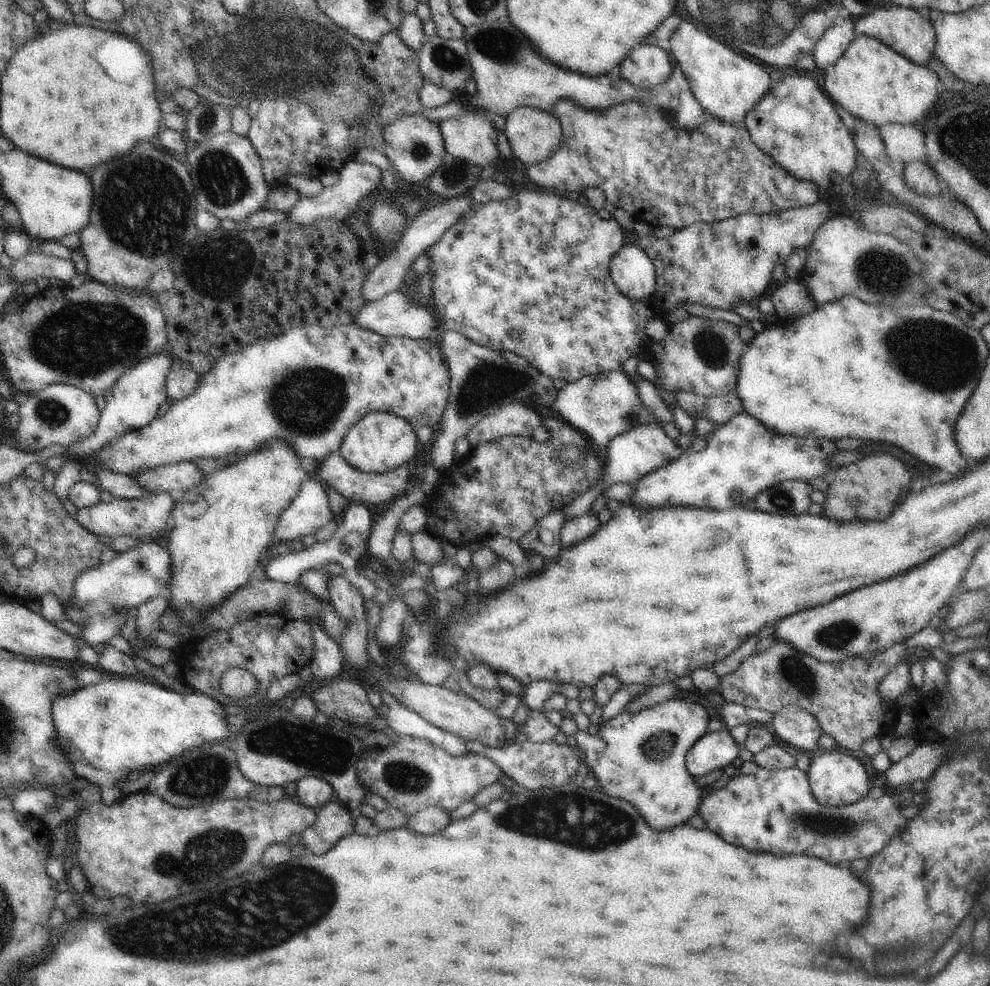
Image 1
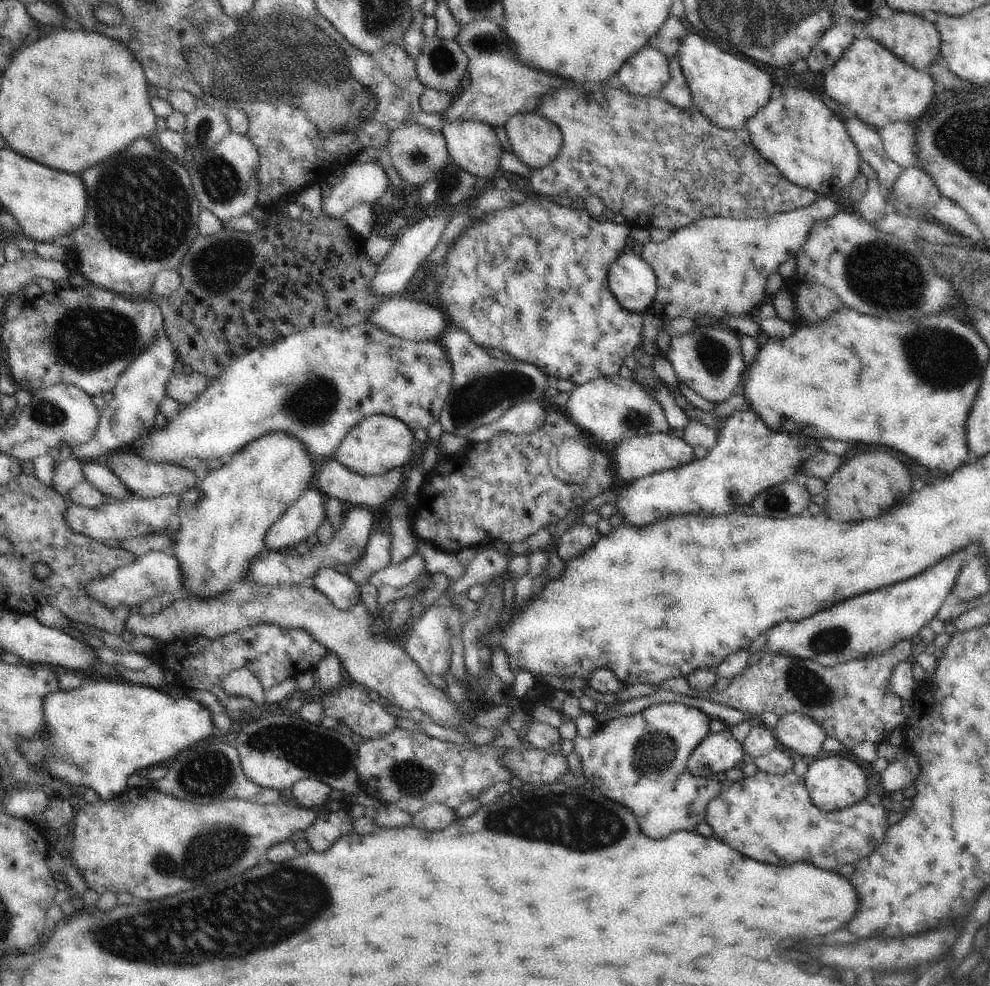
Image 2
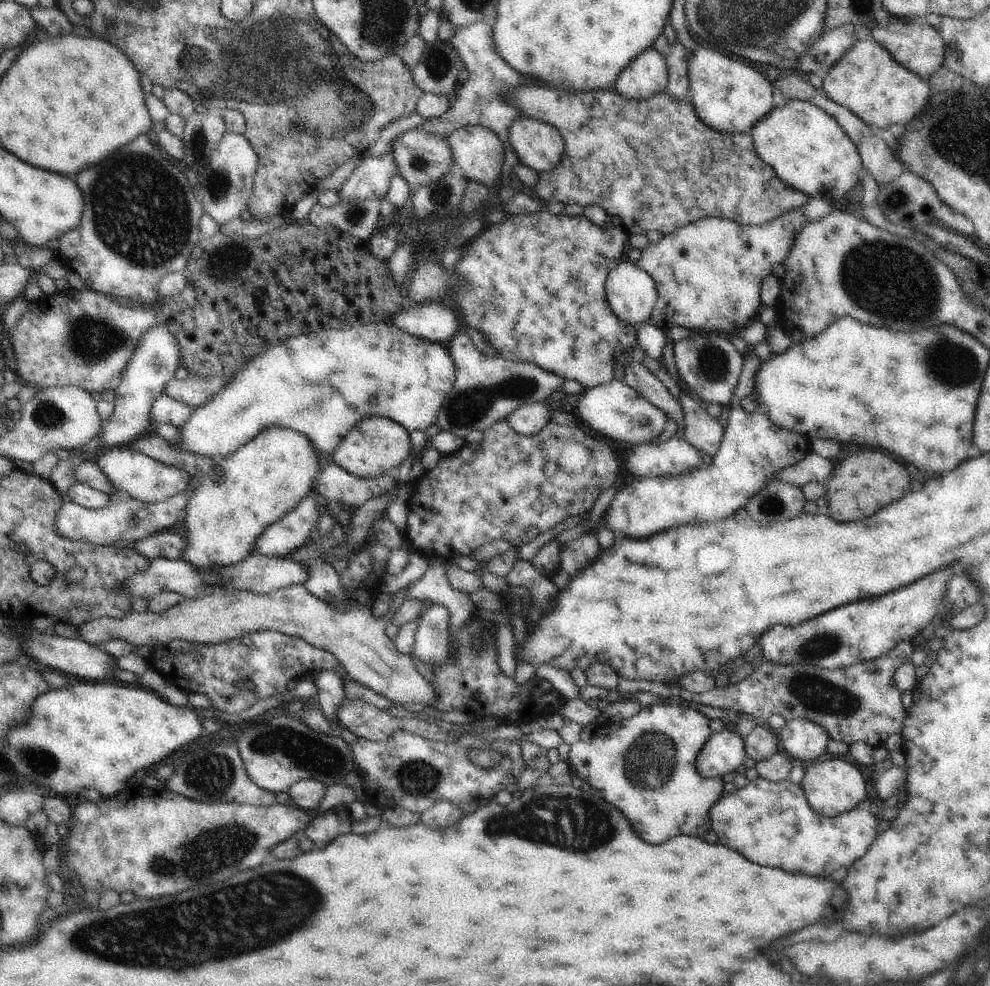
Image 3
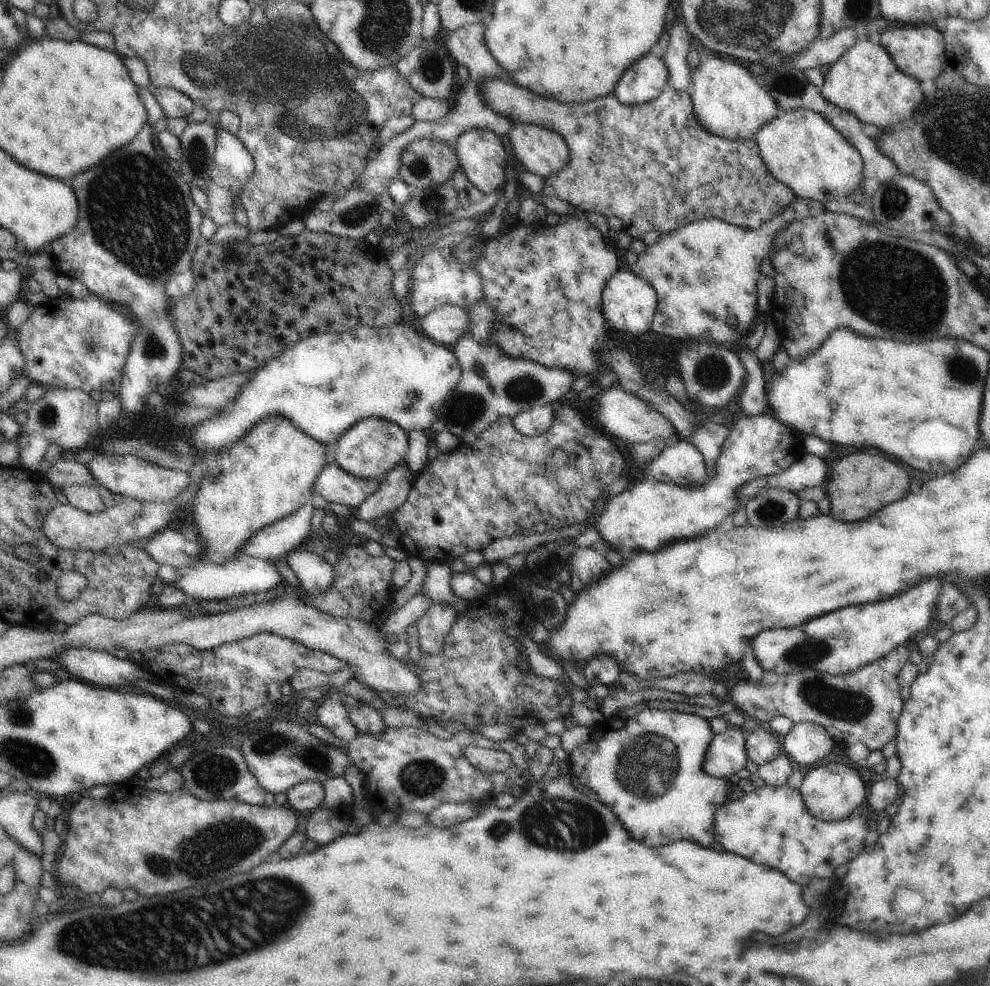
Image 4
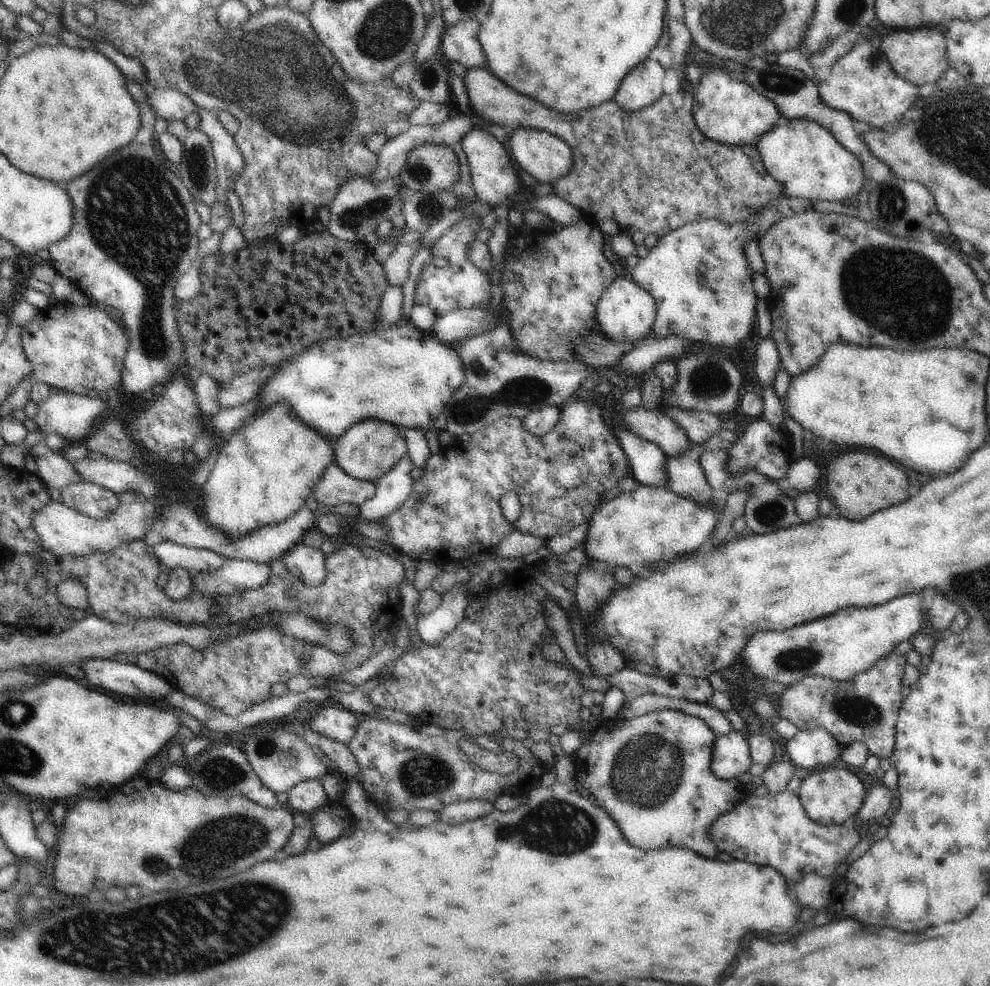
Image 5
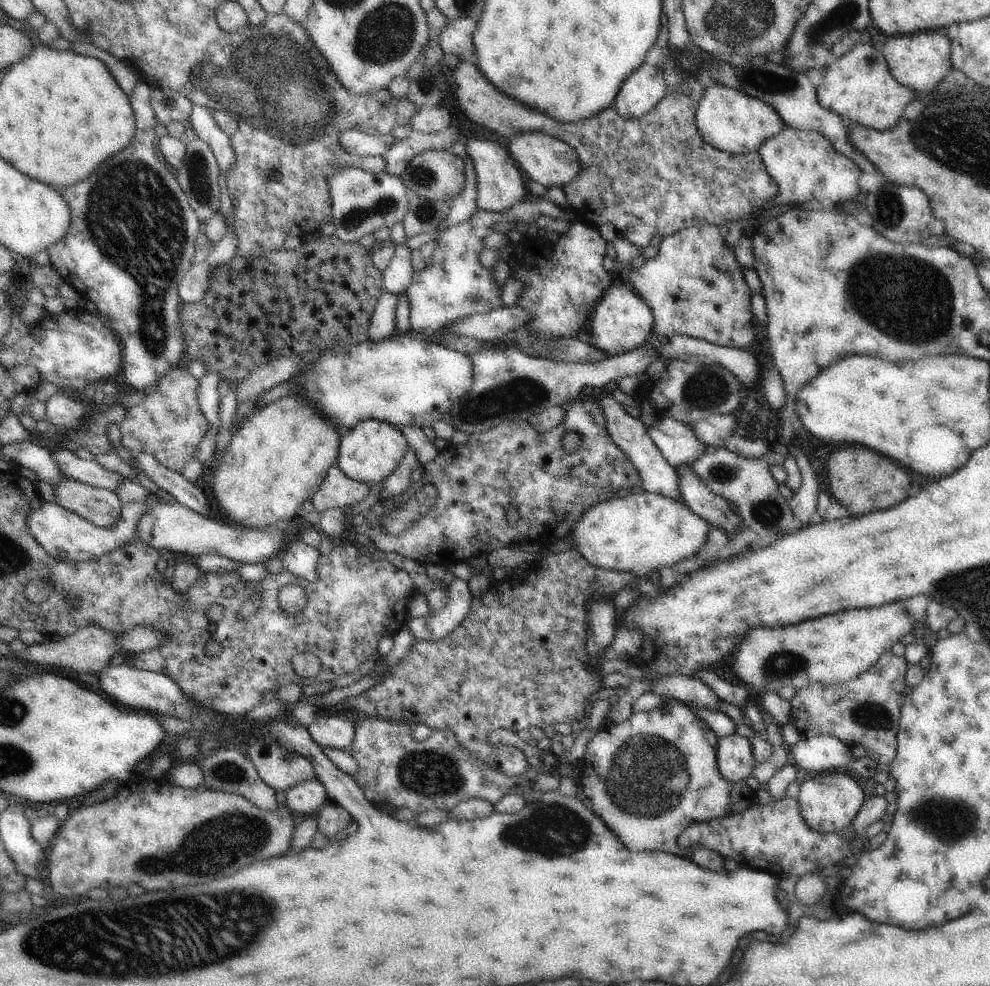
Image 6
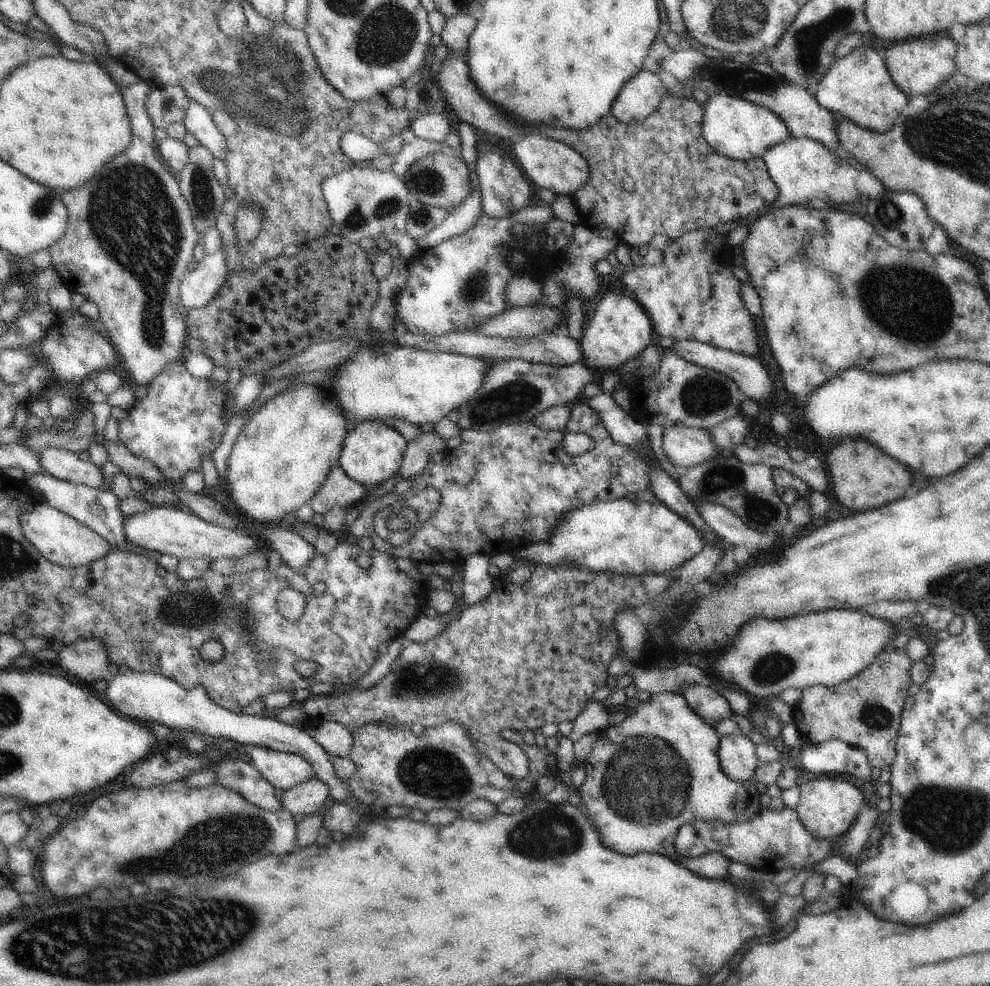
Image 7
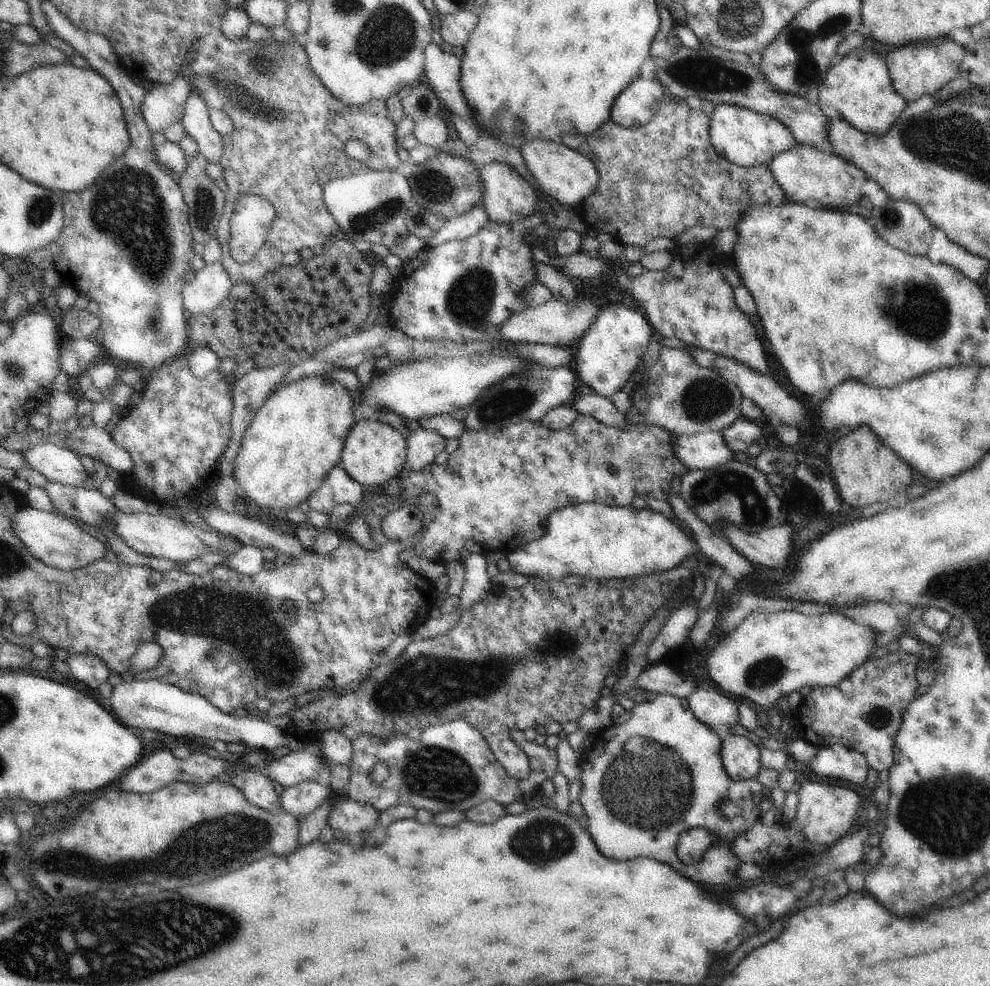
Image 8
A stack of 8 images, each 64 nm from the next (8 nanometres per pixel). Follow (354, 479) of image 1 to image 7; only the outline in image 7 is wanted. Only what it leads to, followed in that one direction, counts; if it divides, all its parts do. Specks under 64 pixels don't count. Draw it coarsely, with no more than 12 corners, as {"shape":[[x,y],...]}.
{"shape":[[332,468],[309,500],[314,512],[355,511],[369,488]]}

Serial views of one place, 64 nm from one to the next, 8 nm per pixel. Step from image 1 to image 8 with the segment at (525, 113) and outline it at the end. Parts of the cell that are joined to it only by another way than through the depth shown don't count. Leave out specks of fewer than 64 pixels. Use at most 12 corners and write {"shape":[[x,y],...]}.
{"shape":[[562,142],[519,146],[544,193],[579,209],[598,170]]}

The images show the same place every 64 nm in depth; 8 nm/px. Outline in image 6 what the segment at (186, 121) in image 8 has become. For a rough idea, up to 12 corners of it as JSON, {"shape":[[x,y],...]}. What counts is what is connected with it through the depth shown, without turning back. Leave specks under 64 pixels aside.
{"shape":[[193,105],[187,122],[210,146],[226,177],[236,154],[212,111]]}

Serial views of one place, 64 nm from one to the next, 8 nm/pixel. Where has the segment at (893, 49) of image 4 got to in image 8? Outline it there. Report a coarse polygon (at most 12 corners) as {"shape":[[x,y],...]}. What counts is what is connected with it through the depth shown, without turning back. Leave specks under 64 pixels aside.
{"shape":[[908,44],[886,56],[896,92],[915,102],[960,75],[964,46]]}

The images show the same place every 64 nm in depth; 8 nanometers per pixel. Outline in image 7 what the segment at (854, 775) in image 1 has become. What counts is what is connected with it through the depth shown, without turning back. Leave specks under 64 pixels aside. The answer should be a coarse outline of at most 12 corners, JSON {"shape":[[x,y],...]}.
{"shape":[[837,778],[800,786],[797,815],[816,840],[835,843],[864,796]]}

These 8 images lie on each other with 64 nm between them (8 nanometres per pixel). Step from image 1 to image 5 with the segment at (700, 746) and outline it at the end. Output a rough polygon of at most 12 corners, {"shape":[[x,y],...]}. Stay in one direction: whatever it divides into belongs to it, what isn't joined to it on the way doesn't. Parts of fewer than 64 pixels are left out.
{"shape":[[730,731],[716,739],[711,770],[736,779],[752,766],[749,739]]}

